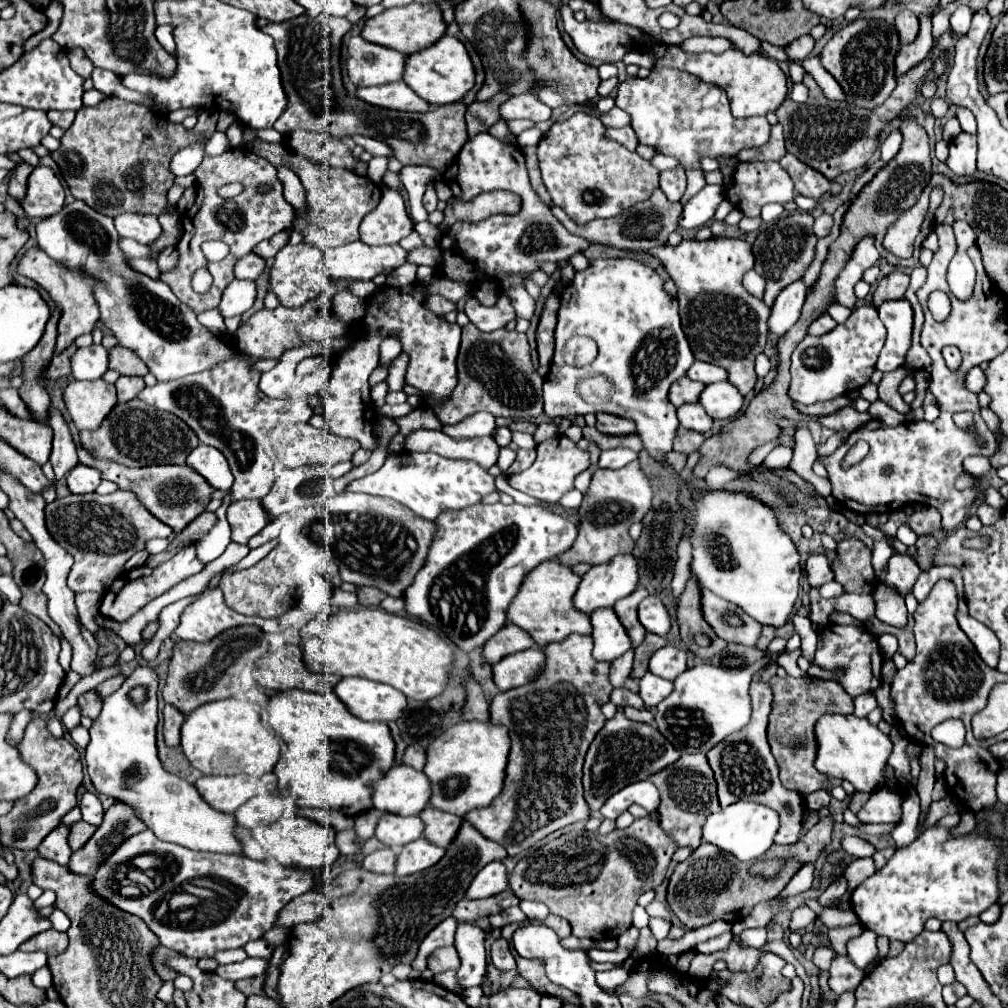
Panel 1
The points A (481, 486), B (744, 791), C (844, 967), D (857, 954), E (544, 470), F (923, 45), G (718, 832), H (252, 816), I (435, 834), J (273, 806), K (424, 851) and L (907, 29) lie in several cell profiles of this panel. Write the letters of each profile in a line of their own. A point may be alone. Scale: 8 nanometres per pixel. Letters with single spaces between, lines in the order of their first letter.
A
B
C
D
E
F
G
H J
I
K
L

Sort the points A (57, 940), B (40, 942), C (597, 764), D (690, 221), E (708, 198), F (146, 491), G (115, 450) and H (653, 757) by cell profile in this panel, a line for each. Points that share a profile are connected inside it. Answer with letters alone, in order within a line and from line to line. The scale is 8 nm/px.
A B
C H
D E
F
G

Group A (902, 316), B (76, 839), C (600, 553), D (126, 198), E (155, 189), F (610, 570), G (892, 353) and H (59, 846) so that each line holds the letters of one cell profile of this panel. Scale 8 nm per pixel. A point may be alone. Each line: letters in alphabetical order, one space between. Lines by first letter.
A G
B
C
D E
F
H

